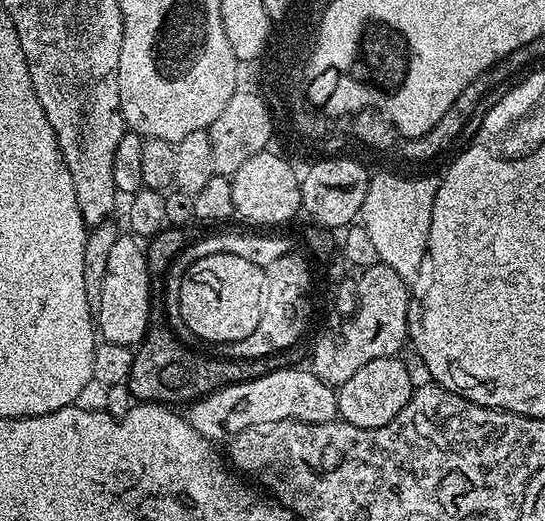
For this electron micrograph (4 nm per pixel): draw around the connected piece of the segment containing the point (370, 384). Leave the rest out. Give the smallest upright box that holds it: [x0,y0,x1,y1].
[337,355,416,429]

